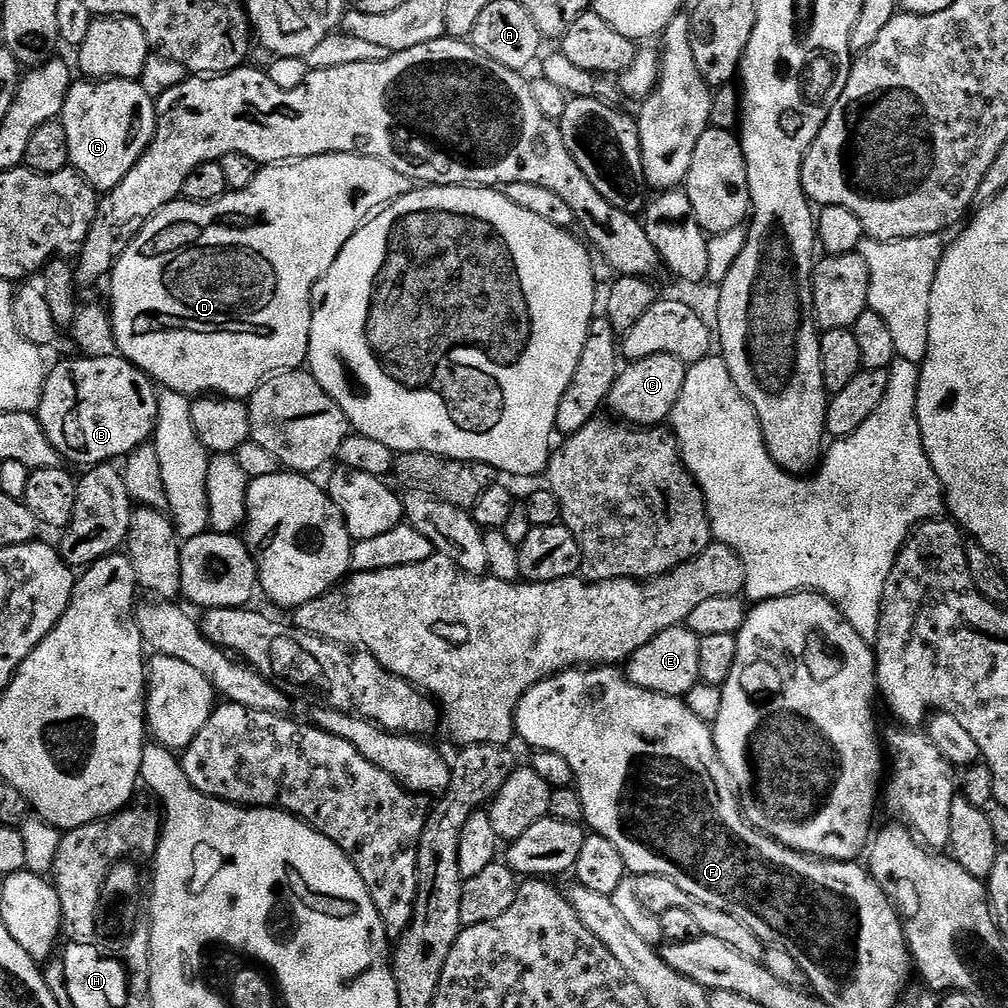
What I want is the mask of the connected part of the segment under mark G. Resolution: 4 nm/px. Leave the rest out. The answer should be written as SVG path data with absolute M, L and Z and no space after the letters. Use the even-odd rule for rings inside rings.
M84 78L79 82L73 83L71 90L68 92L62 113L62 123L66 130L69 165L75 168L76 171L81 172L81 174L92 183L92 187L96 189L97 193L107 194L114 190L114 186L118 186L118 182L122 182L122 178L126 178L126 174L130 174L130 170L134 170L138 158L142 158L144 151L152 145L152 139L156 133L156 101L152 99L150 94L146 94L146 90L135 80L101 80L99 82L93 82Z

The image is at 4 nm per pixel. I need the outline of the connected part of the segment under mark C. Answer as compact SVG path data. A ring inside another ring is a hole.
M668 354L631 361L614 382L612 393L608 395L607 407L612 408L613 417L628 426L651 428L663 425L671 417L682 394L687 373L688 365Z

